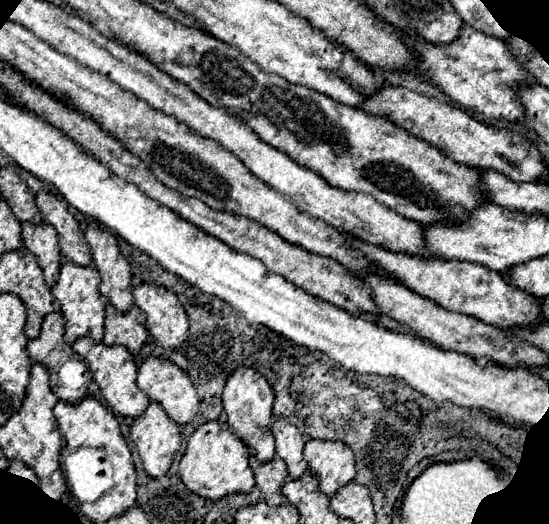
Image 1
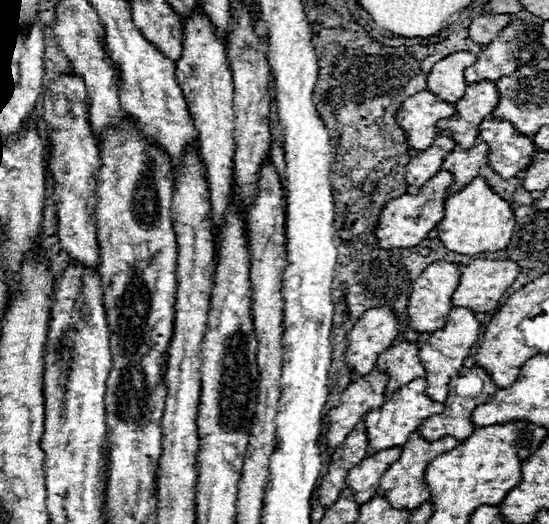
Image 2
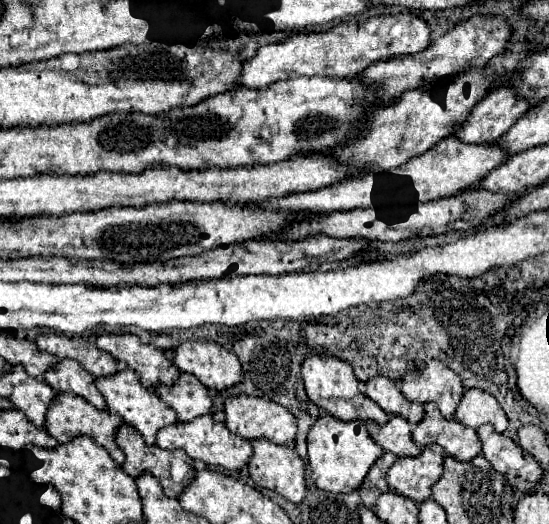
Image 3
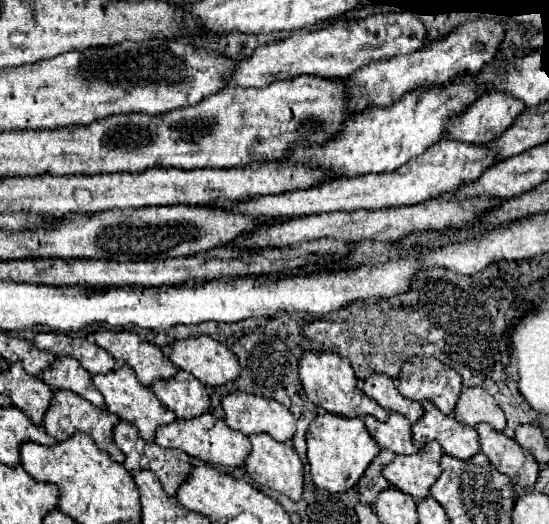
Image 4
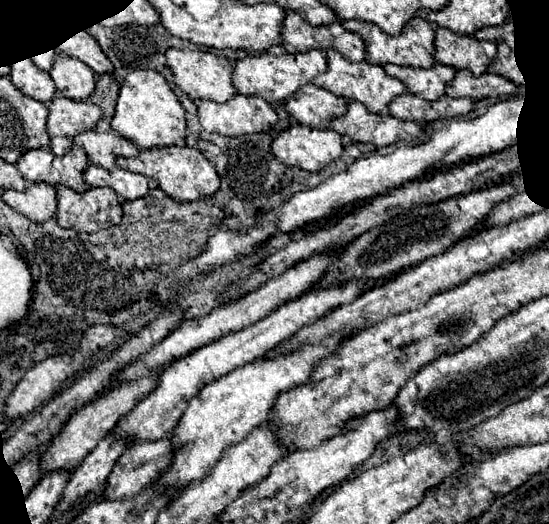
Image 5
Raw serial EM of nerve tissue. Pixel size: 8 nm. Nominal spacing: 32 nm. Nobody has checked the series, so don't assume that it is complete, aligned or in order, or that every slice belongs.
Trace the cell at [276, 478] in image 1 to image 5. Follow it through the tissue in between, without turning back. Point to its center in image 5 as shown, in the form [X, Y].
[101, 148]

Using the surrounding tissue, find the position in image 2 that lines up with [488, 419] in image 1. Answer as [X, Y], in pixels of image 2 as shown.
[311, 0]

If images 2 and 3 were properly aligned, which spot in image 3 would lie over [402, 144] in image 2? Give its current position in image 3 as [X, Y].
[408, 373]

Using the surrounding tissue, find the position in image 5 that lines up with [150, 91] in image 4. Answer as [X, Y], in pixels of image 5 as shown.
[453, 375]

